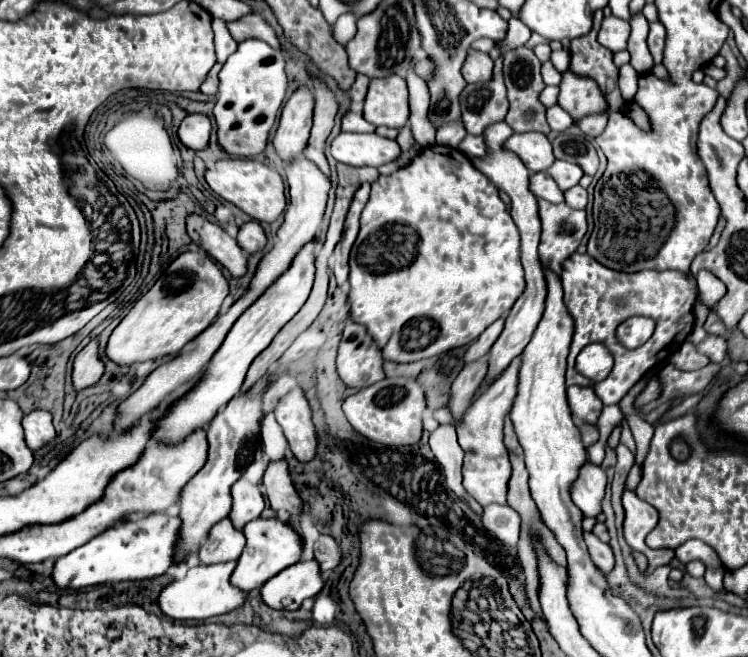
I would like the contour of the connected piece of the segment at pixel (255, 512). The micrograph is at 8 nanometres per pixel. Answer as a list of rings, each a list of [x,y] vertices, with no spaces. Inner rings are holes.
[[[238,479],[232,485],[232,499],[234,499],[234,503],[232,503],[232,511],[228,517],[232,519],[232,525],[236,529],[242,529],[248,521],[260,517],[260,513],[264,509],[262,489],[244,479]]]

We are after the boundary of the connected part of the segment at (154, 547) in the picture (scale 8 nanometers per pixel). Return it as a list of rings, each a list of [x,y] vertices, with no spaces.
[[[152,513],[142,519],[126,519],[104,533],[92,537],[72,553],[58,557],[52,569],[52,581],[58,589],[82,589],[126,579],[152,579],[174,565],[174,543],[180,519]]]

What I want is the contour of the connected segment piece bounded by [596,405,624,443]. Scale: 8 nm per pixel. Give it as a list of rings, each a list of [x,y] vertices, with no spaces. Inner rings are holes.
[[[610,405],[610,407],[604,407],[604,411],[600,413],[600,419],[596,421],[596,429],[598,429],[600,439],[602,439],[604,443],[606,443],[608,435],[612,433],[612,429],[614,429],[616,425],[620,425],[620,423],[622,423],[622,419],[624,419],[624,415],[622,415],[620,405]]]

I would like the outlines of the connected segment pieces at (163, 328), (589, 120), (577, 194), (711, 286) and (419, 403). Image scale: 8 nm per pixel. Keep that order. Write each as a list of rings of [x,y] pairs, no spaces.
[[[180,253],[152,289],[136,301],[130,313],[112,331],[106,347],[108,357],[118,365],[132,365],[134,361],[176,355],[188,341],[214,323],[226,295],[228,281],[208,253]]]
[[[590,115],[590,117],[584,117],[578,127],[588,135],[588,137],[598,137],[604,127],[606,127],[606,121],[608,121],[608,115]]]
[[[580,185],[564,191],[564,197],[566,197],[566,203],[568,203],[570,207],[574,207],[574,209],[584,209],[586,203],[588,203],[588,193],[586,193],[586,189],[580,187]]]
[[[700,271],[696,275],[696,281],[698,281],[698,289],[700,289],[700,299],[708,307],[714,307],[718,303],[718,299],[726,293],[726,285],[710,271]]]
[[[392,377],[382,379],[356,395],[350,395],[344,405],[344,415],[350,425],[364,437],[382,445],[416,445],[422,437],[422,413],[426,409],[424,389],[414,379]]]

